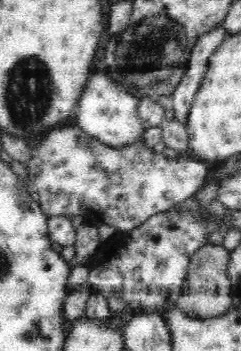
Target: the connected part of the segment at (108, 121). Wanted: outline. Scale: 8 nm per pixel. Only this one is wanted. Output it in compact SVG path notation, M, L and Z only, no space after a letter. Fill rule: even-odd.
M92 73L80 95L77 110L77 126L110 147L129 147L141 140L145 128L139 118L139 97L119 86L109 74Z

